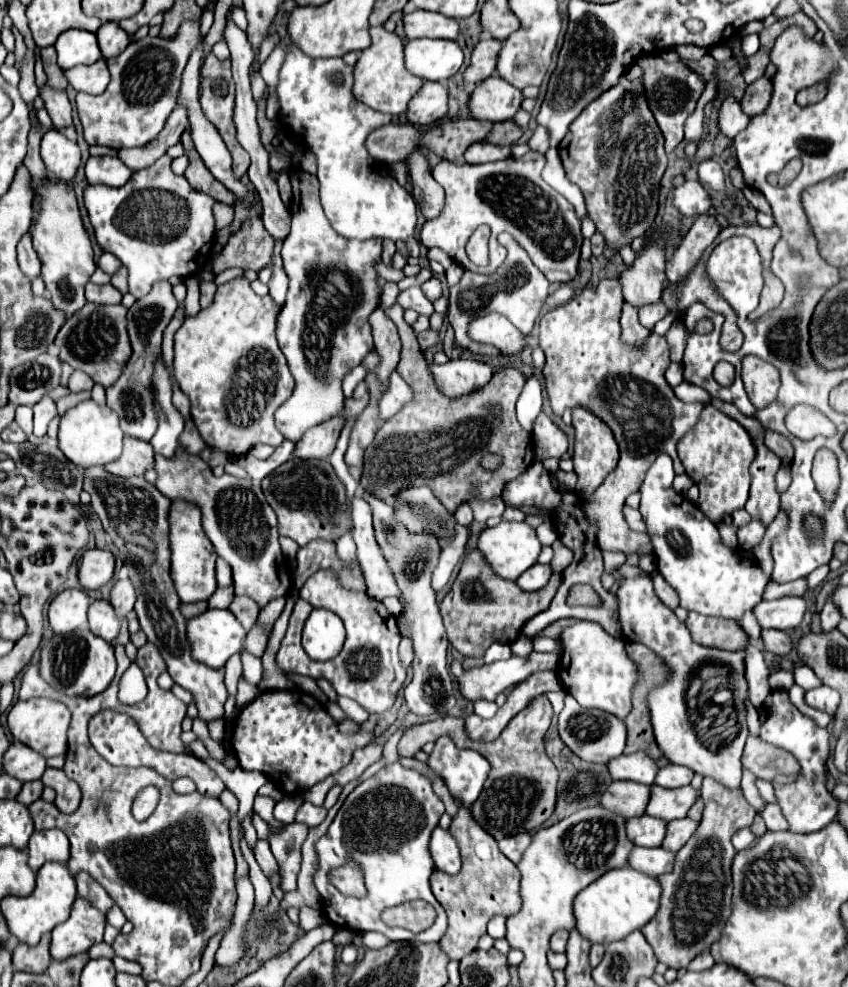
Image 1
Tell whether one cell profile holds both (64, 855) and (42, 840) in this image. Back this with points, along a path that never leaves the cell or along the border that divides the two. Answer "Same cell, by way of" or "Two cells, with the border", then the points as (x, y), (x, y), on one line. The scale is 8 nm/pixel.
Same cell, by way of (53, 848)

